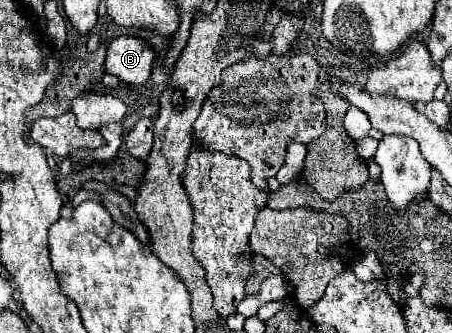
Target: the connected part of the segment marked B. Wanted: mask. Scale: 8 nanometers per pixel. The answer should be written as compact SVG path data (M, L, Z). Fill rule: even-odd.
M120 35L106 51L104 71L116 75L126 85L144 85L150 79L154 51L138 37Z

